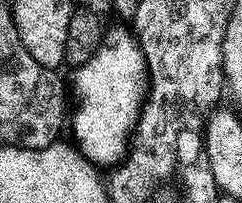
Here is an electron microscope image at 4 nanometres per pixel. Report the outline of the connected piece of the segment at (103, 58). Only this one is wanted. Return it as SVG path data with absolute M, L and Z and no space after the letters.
M132 38L102 42L95 57L87 65L76 68L73 83L71 79L71 95L77 98L77 112L74 115L72 112L71 127L73 123L76 148L92 164L115 158L124 143L126 146L143 103L146 73L145 60Z

